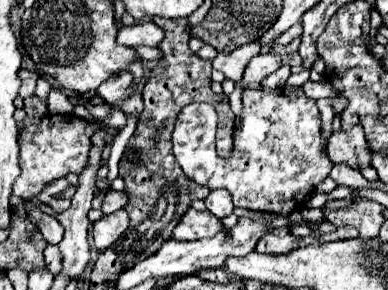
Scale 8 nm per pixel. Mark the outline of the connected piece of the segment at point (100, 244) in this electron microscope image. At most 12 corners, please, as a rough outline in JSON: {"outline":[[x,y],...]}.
{"outline":[[126,210],[104,214],[92,226],[96,248],[112,246],[126,232]]}

